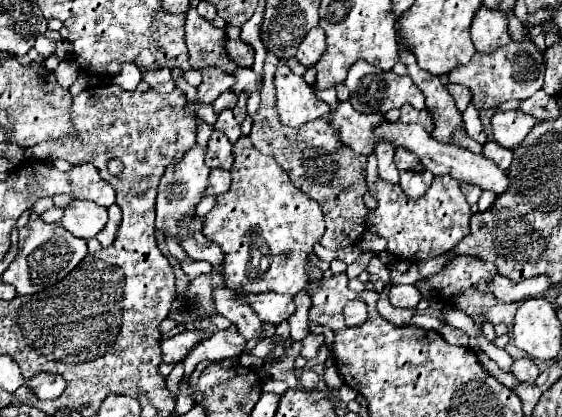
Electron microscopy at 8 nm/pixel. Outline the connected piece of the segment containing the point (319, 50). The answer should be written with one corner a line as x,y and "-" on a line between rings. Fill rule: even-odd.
316,26
302,40
302,44
298,48
298,54
296,54
296,60
302,66
312,68
322,58
324,52
326,52
326,36
324,36
324,30
320,26

